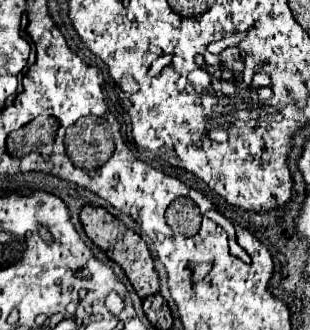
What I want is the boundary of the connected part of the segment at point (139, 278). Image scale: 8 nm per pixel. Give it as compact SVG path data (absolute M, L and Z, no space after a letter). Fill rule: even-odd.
M86 204L80 212L80 222L84 226L84 232L88 234L88 238L98 246L102 248L112 260L116 260L122 270L126 272L128 280L132 282L136 294L140 298L146 298L146 296L152 296L158 292L158 274L154 270L154 260L148 252L148 246L146 242L132 230L128 230L116 216L112 216L108 210L100 208L100 206L90 206Z

